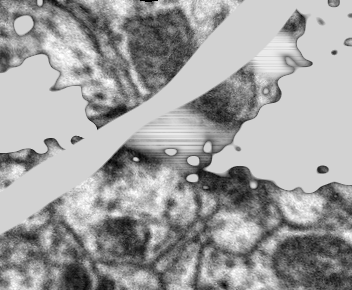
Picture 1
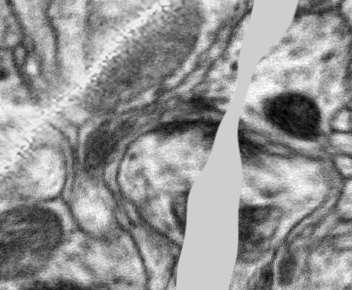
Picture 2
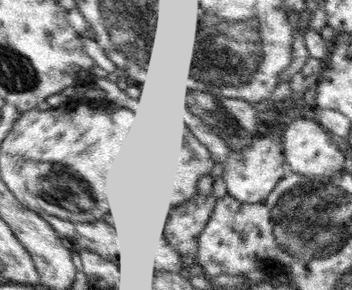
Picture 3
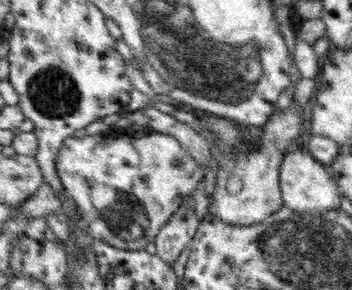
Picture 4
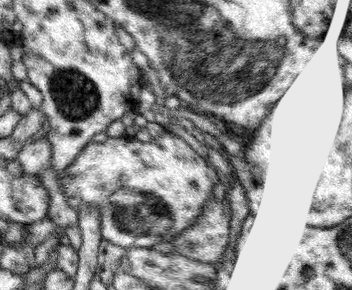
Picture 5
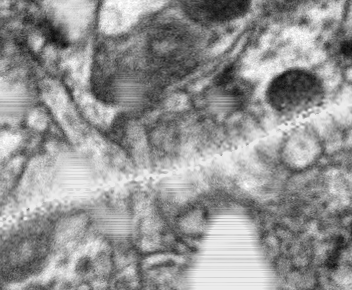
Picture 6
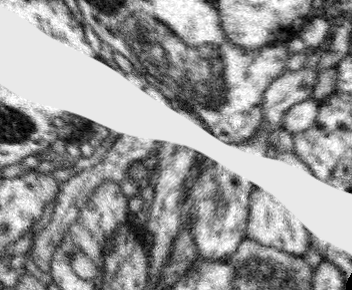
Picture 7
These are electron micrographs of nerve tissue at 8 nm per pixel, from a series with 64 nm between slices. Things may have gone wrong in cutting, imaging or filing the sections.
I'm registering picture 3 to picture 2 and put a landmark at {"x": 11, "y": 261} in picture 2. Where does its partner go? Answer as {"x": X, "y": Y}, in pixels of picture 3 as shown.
{"x": 302, "y": 239}

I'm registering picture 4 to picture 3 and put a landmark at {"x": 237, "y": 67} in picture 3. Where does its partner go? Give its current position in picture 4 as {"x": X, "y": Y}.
{"x": 235, "y": 82}

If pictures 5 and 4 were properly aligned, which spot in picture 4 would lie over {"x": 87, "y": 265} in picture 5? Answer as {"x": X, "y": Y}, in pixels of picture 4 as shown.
{"x": 81, "y": 269}

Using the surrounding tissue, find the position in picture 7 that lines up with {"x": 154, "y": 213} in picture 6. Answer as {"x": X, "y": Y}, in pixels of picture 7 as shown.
{"x": 122, "y": 269}

